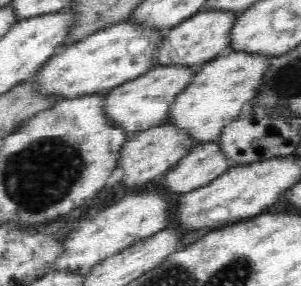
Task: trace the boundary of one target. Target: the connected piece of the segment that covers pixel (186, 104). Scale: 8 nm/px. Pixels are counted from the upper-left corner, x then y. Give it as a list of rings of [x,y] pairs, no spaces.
[[[231,52],[211,60],[195,70],[185,89],[173,98],[173,102],[166,109],[163,125],[173,128],[178,134],[185,135],[193,145],[217,141],[223,128],[239,119],[243,106],[247,105],[257,93],[268,62],[269,59]]]

